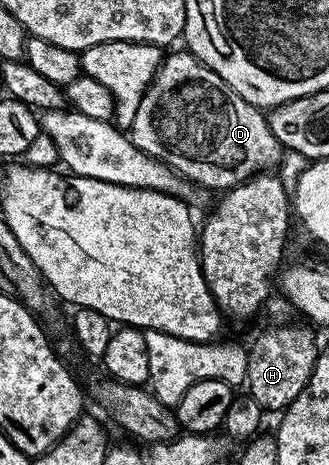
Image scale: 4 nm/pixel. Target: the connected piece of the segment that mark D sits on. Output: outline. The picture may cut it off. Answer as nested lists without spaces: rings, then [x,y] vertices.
[[[181,49],[171,55],[165,54],[164,60],[155,77],[150,81],[138,109],[132,114],[130,138],[138,150],[172,167],[178,175],[191,180],[196,187],[213,187],[216,193],[229,187],[236,187],[254,175],[267,172],[280,159],[282,148],[270,129],[265,112],[250,105],[214,69],[210,69],[196,58],[191,51]]]

